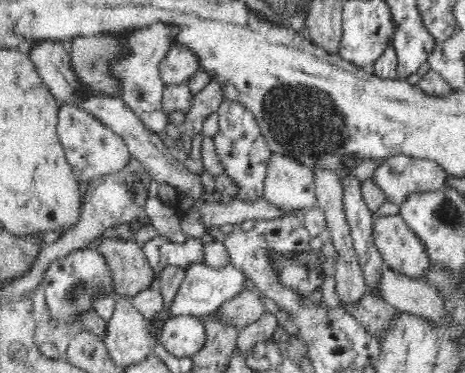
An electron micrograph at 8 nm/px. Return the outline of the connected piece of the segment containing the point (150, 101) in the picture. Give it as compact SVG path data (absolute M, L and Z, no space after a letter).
M163 22L152 23L143 29L137 29L127 34L126 54L109 63L109 73L117 80L117 88L124 102L139 116L139 119L152 132L160 133L165 130L167 117L162 108L162 95L166 86L159 73L159 64L171 46L176 43L179 28Z

